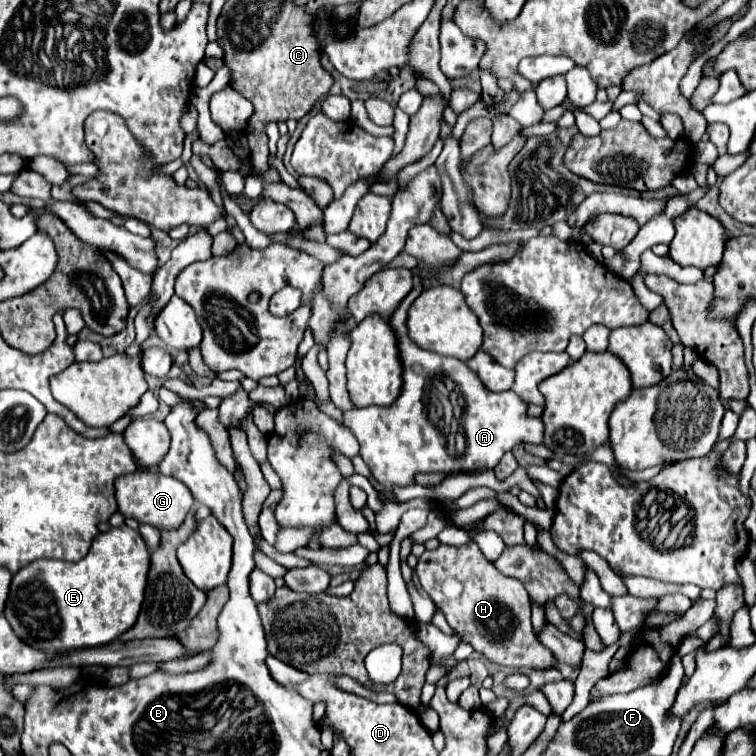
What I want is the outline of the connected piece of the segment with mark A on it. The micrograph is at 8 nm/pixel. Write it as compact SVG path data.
M412 268L414 288L390 316L402 362L402 392L388 408L368 406L344 412L348 426L360 442L360 456L372 476L392 494L394 486L414 484L416 474L478 474L494 470L500 458L520 442L542 444L544 424L526 414L526 404L508 392L488 390L468 366L456 358L416 346L406 332L408 306L424 290L420 270Z

